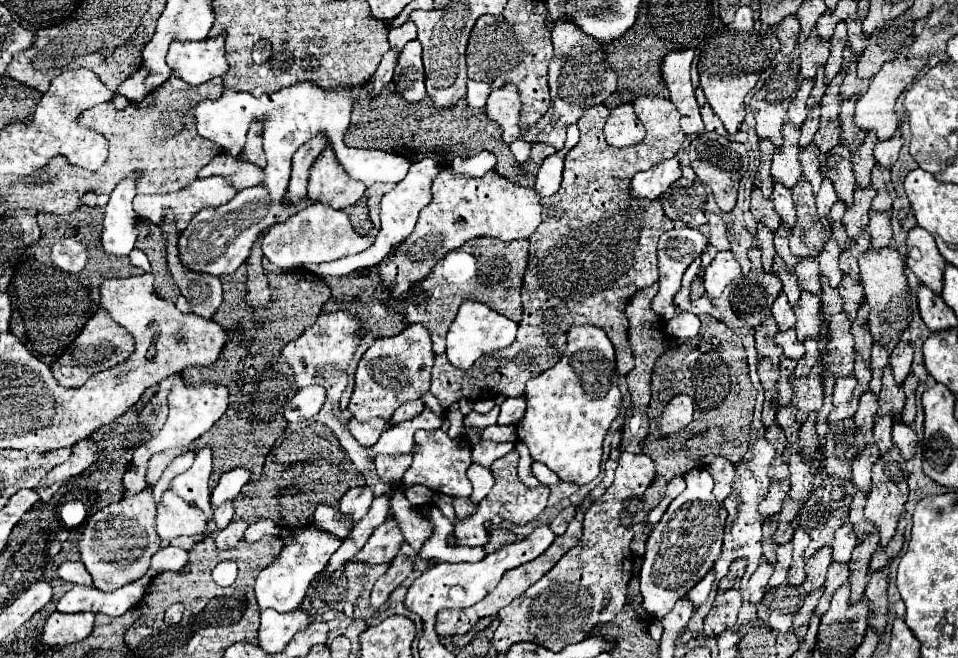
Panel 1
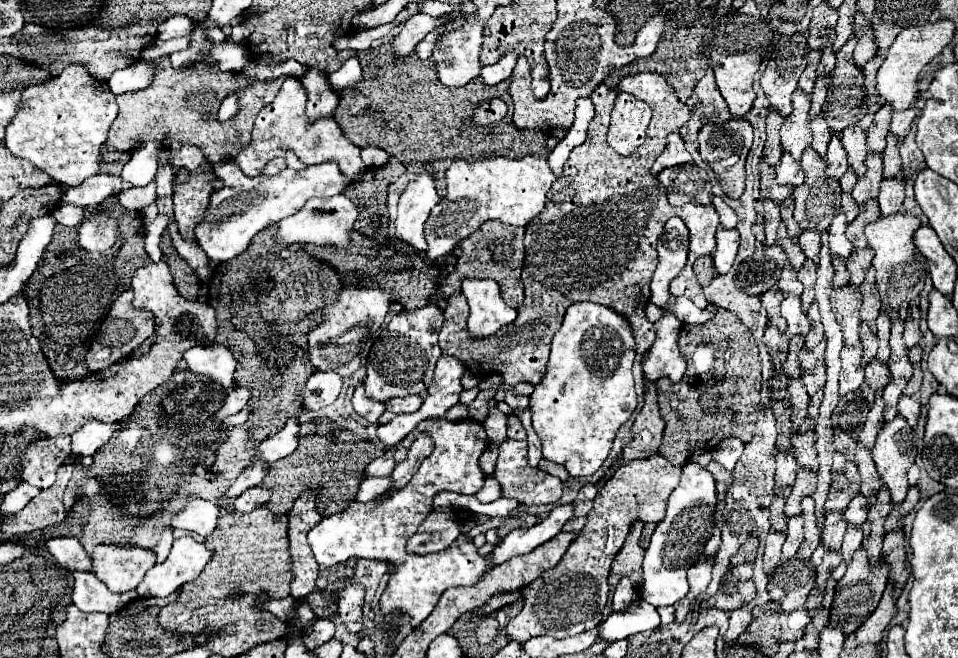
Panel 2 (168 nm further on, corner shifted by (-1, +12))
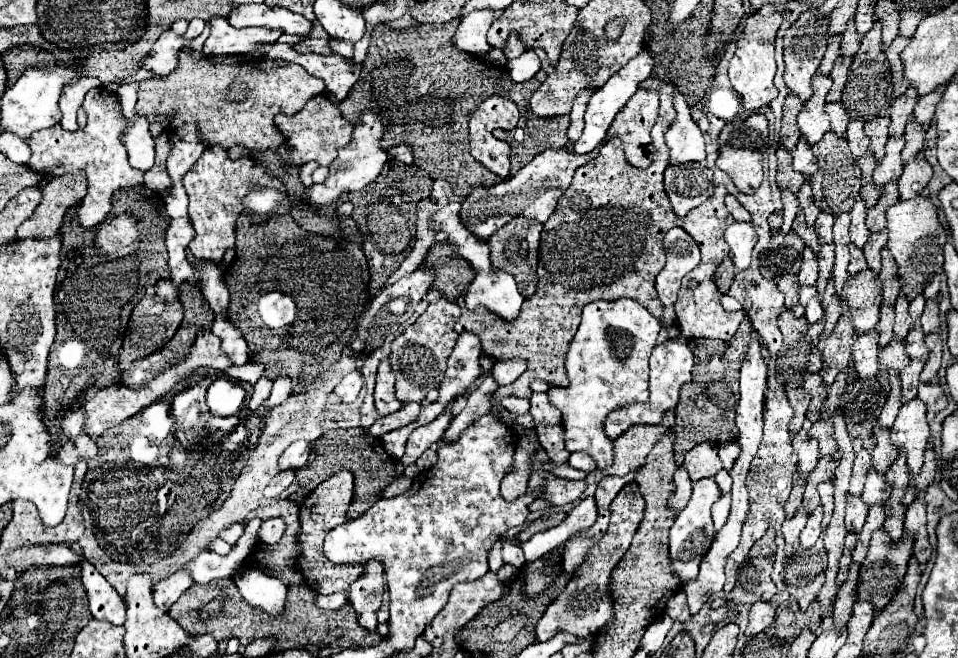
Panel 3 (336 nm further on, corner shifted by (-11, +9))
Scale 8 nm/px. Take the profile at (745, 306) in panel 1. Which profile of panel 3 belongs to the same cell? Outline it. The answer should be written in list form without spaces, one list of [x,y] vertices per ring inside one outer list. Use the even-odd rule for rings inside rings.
[[[775,211],[769,217],[771,225],[771,241],[767,249],[759,255],[761,261],[761,273],[765,279],[779,279],[785,273],[799,273],[801,265],[801,255],[805,249],[805,243],[801,237],[791,233],[781,231],[781,213]]]

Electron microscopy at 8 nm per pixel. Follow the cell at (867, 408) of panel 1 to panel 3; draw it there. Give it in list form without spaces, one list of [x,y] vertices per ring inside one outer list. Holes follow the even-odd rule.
[[[891,339],[887,347],[881,349],[879,353],[879,363],[881,363],[881,369],[887,371],[887,369],[897,369],[901,371],[903,367],[909,365],[909,357],[905,353],[905,341],[899,341],[899,339]]]

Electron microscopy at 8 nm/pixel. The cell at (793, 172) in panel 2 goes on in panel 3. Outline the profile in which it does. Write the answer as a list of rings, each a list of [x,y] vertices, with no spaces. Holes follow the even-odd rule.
[[[801,137],[797,147],[793,149],[793,169],[803,173],[803,175],[817,173],[817,161],[815,161],[811,145],[807,145],[805,137]]]

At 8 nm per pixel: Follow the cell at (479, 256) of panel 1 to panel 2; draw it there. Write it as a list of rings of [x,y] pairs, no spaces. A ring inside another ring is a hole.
[[[489,220],[483,226],[479,226],[479,230],[475,230],[469,238],[465,238],[457,244],[461,254],[457,258],[453,272],[441,282],[441,286],[437,286],[437,294],[433,294],[435,302],[439,304],[439,302],[449,300],[451,296],[459,294],[461,282],[465,278],[473,278],[473,280],[491,278],[499,284],[501,298],[505,300],[505,304],[511,308],[519,308],[523,304],[523,282],[521,282],[521,268],[523,268],[523,260],[525,260],[523,234],[525,234],[525,228],[501,224],[497,220]]]

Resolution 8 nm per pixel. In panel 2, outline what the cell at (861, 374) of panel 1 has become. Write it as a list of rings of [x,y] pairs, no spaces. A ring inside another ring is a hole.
[[[861,324],[861,346],[863,346],[863,366],[867,366],[877,354],[877,338],[867,324]]]

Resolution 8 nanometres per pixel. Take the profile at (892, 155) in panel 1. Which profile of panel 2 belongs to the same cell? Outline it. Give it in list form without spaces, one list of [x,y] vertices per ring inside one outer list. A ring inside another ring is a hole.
[[[907,108],[907,110],[903,110],[903,112],[895,112],[893,118],[891,118],[889,132],[891,132],[893,136],[897,136],[899,140],[903,140],[903,138],[909,134],[911,122],[915,120],[915,116],[917,116],[917,110],[915,110],[915,108]]]

